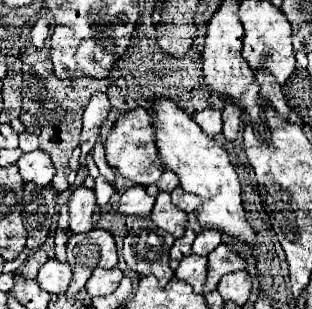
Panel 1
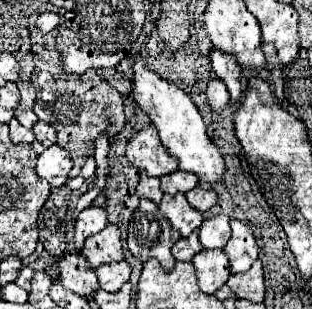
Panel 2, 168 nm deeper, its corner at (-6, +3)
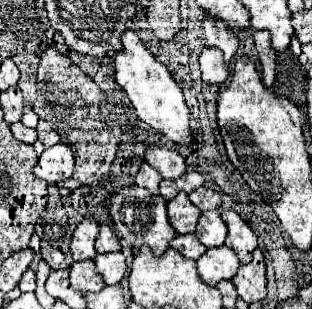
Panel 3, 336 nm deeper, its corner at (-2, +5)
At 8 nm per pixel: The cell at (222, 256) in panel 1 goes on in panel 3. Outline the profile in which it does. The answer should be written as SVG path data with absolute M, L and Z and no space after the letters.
M234 209L224 211L224 213L222 213L222 219L224 219L226 225L228 225L226 245L236 251L236 255L240 257L240 263L250 263L252 251L258 247L258 243L256 243L256 233L242 221L242 217L240 217Z

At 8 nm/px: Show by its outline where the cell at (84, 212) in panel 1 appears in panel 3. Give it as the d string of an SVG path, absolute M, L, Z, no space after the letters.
M84 219L70 241L70 251L74 261L86 261L86 259L94 259L96 257L96 249L94 249L94 239L98 235L98 223Z

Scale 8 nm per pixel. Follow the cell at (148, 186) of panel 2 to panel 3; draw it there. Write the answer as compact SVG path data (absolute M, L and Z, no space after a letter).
M146 161L140 165L140 171L138 171L138 175L136 175L136 185L138 187L144 187L144 189L148 189L152 195L158 195L158 185L160 185L160 181L162 181L162 175L158 175Z

